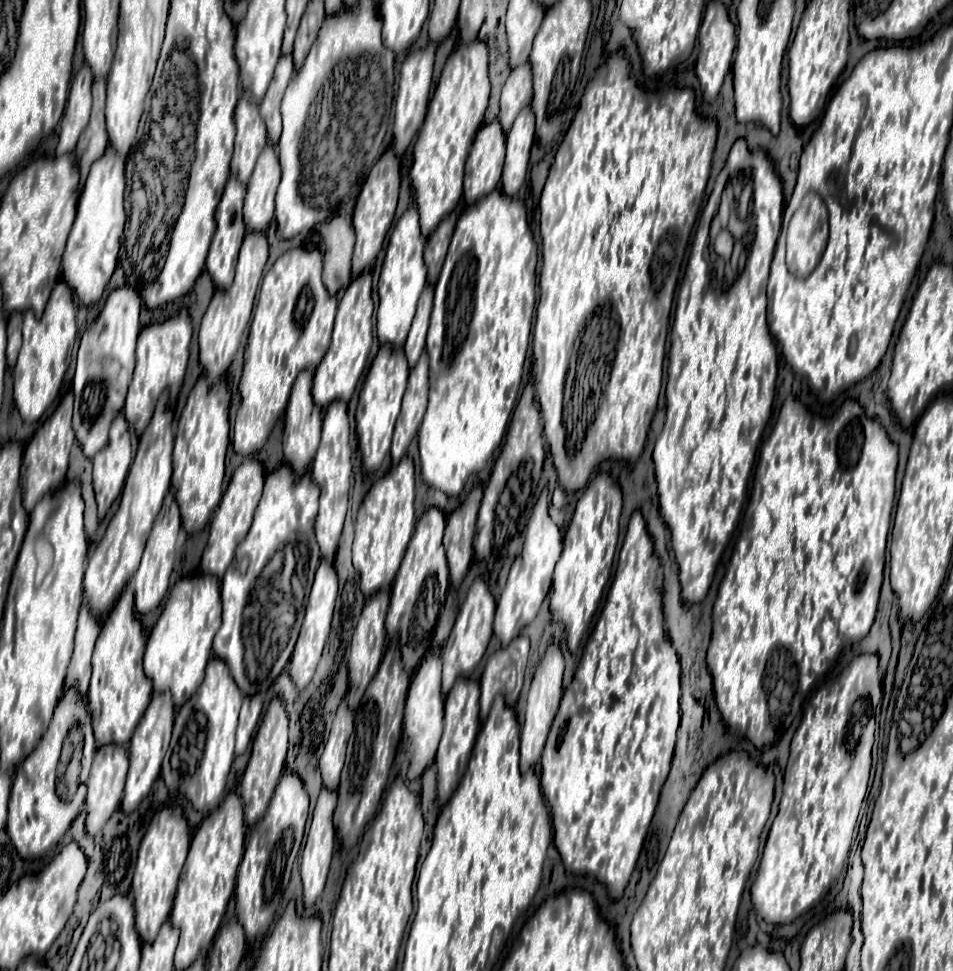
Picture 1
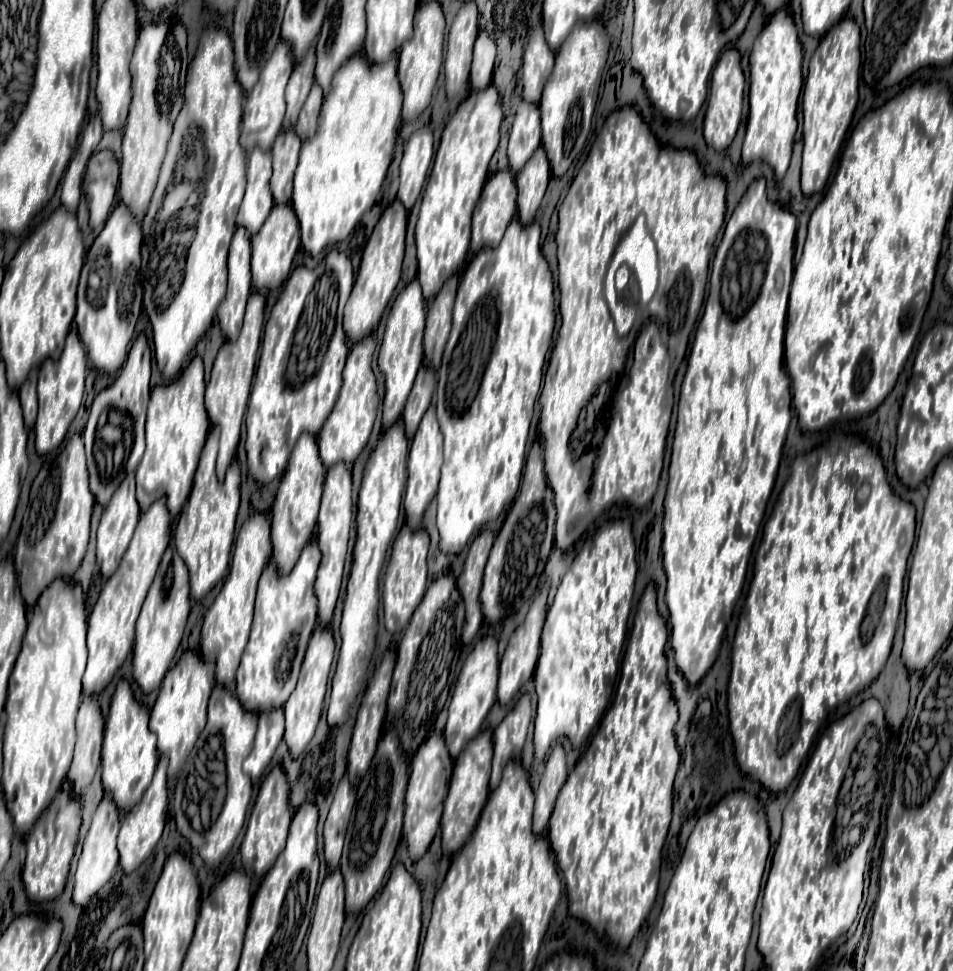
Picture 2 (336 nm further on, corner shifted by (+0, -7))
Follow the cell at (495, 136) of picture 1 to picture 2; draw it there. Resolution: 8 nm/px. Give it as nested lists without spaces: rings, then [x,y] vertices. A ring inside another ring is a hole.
[[[510,168],[506,170],[498,170],[494,172],[488,182],[484,184],[480,202],[476,204],[474,216],[472,216],[472,250],[480,250],[484,246],[496,248],[502,240],[502,234],[508,226],[508,222],[514,218],[516,212],[516,182],[514,182],[514,174],[510,172]]]

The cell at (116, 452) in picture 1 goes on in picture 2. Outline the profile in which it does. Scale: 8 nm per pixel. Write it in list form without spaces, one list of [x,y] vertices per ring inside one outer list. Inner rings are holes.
[[[126,474],[124,482],[118,486],[116,494],[112,496],[108,506],[104,508],[104,514],[102,514],[98,532],[96,532],[96,560],[98,560],[100,574],[104,580],[116,570],[118,562],[122,560],[122,556],[130,544],[130,538],[134,534],[138,516],[140,516],[140,508],[138,508],[136,496],[134,496],[134,474]]]

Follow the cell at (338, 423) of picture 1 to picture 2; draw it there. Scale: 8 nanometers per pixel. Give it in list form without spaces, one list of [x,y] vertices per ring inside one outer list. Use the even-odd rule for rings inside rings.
[[[336,466],[336,470],[328,470],[324,480],[324,494],[318,514],[318,546],[322,552],[318,578],[316,578],[316,598],[318,598],[318,624],[326,626],[332,620],[332,612],[338,600],[342,572],[344,572],[344,558],[348,546],[348,532],[352,522],[352,476],[350,466]]]

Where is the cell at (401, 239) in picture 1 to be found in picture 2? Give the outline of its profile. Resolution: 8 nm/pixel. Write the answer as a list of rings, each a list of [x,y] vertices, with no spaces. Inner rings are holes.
[[[414,278],[404,286],[402,292],[394,298],[394,304],[390,308],[388,320],[386,320],[386,330],[384,330],[384,340],[380,346],[378,354],[378,368],[384,374],[384,386],[386,386],[386,396],[384,396],[384,428],[392,426],[404,412],[406,398],[410,394],[410,388],[414,384],[416,370],[422,362],[422,338],[424,338],[424,318],[426,318],[426,300],[422,296],[422,288],[418,280]]]

